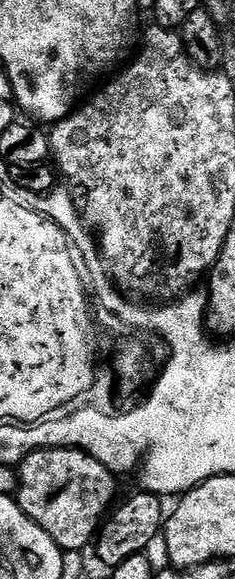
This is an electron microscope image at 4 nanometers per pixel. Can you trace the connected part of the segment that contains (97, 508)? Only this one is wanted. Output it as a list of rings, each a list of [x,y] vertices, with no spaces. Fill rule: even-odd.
[[[52,446],[46,450],[33,450],[22,462],[18,463],[19,489],[17,501],[20,508],[34,520],[45,532],[49,532],[52,540],[59,545],[59,549],[86,551],[92,545],[105,515],[112,509],[111,501],[115,498],[116,475],[112,474],[101,460],[89,456],[83,450],[76,450],[70,446]]]

